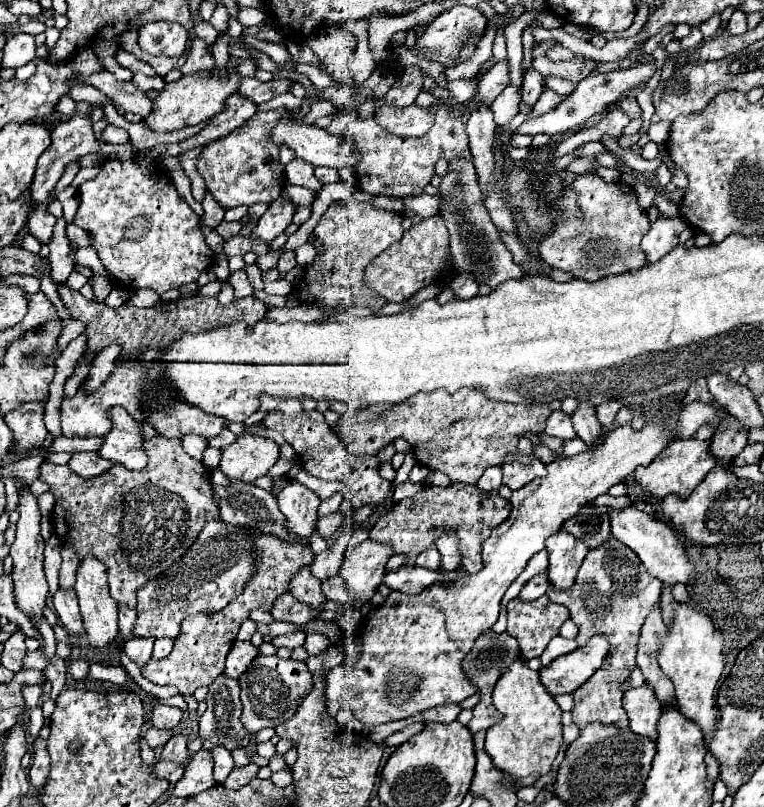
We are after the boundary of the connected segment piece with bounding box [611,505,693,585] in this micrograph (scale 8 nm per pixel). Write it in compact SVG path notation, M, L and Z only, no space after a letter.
M633 505L625 507L625 509L611 509L611 535L615 539L623 541L623 545L631 547L637 553L637 557L643 561L647 571L651 575L659 577L659 581L663 581L665 585L691 581L693 563L687 557L685 543L679 539L677 531L673 527L669 527L667 523L649 517L647 513L639 511Z

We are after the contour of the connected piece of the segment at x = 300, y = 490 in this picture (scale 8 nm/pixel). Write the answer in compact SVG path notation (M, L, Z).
M289 481L277 499L281 513L285 515L287 531L309 539L317 527L317 509L321 503L319 497L297 481Z

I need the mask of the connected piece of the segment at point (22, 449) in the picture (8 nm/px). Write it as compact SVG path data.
M27 403L19 405L19 409L7 413L5 423L13 431L15 447L9 451L11 461L17 461L17 455L31 453L33 449L39 449L47 437L45 421L43 421L43 403Z

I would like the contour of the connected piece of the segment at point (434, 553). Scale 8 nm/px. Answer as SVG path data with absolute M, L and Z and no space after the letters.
M431 547L427 553L421 553L419 555L419 561L417 561L419 567L427 567L427 569L433 569L433 571L439 571L441 569L441 559L439 559L439 551L435 547Z

